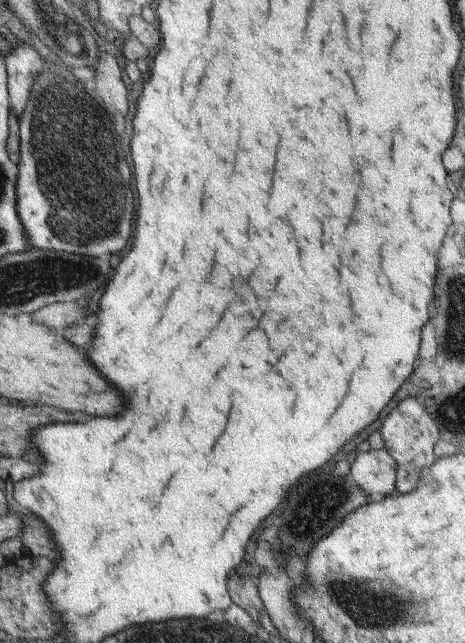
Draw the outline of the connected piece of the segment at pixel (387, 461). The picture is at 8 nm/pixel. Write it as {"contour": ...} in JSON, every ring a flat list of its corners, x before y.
{"contour":[[371,449,370,452,360,452,351,464,351,477,367,496,382,494,382,496,389,497,396,488,396,475,395,460,385,449,378,451]]}

